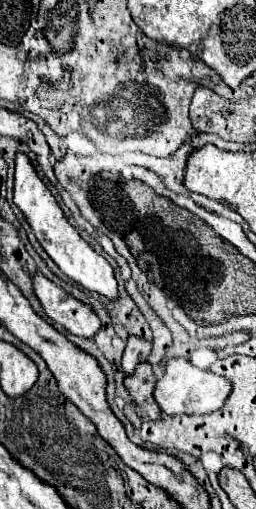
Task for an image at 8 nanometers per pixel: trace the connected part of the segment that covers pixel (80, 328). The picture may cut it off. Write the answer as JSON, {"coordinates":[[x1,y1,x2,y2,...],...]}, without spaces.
{"coordinates":[[36,274,32,284,36,298,52,322,64,326,70,334,80,338,92,338,100,330,100,318,92,312,90,306,82,304,42,274]]}

